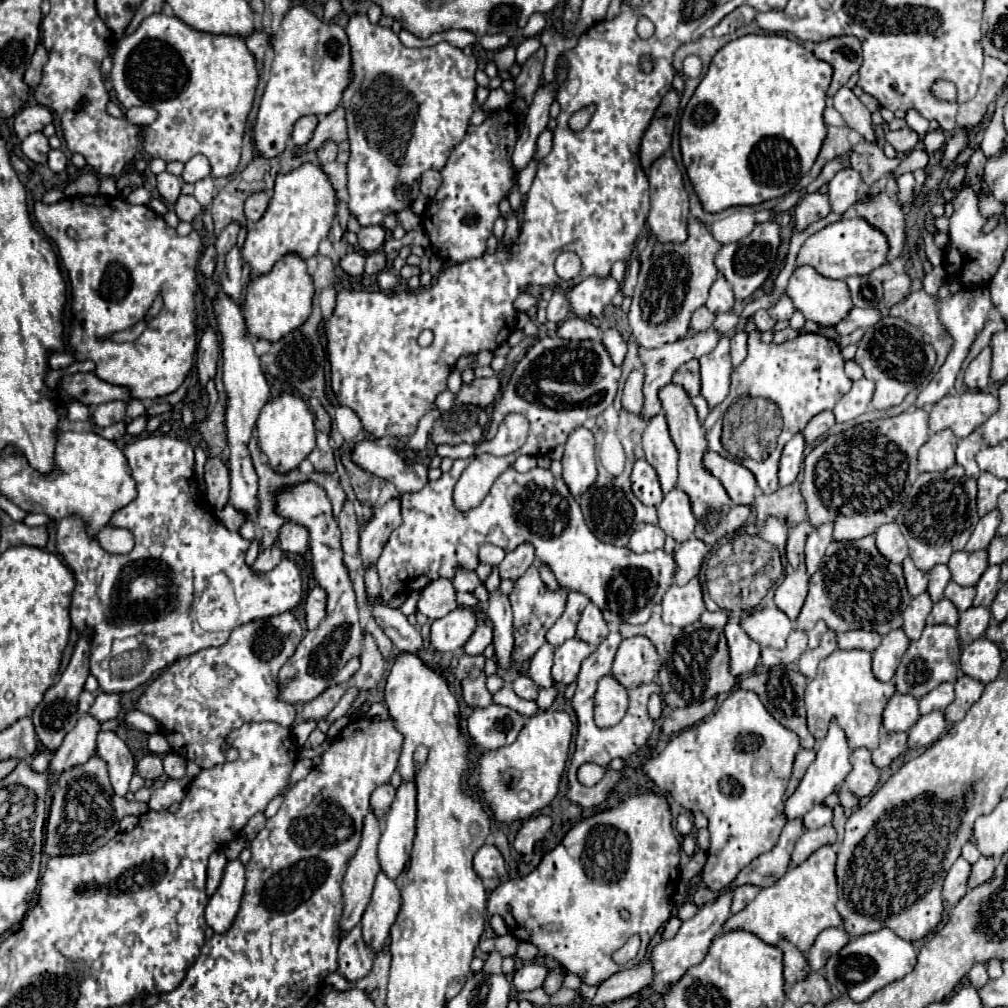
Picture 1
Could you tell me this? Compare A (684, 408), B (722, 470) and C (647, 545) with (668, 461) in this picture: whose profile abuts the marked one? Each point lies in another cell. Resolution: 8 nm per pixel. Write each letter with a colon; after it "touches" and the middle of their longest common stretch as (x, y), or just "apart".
A: touches (674, 446)
B: apart
C: apart

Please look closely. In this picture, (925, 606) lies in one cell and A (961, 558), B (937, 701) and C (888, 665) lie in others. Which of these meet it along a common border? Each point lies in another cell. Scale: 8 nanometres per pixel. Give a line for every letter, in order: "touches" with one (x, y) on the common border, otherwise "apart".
A: apart
B: apart
C: touches (905, 633)

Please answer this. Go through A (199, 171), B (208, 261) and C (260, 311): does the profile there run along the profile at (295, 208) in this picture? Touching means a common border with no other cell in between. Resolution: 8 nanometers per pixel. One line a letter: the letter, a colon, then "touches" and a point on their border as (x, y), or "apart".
A: apart
B: apart
C: touches (278, 259)

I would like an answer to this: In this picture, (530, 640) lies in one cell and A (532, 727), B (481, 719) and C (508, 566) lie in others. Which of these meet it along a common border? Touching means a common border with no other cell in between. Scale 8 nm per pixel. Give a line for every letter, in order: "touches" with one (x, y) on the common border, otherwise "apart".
A: apart
B: apart
C: touches (524, 572)

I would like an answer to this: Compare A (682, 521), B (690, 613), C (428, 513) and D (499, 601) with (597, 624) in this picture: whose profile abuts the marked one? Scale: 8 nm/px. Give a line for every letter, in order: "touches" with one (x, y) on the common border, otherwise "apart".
A: apart
B: apart
C: touches (601, 613)
D: apart

